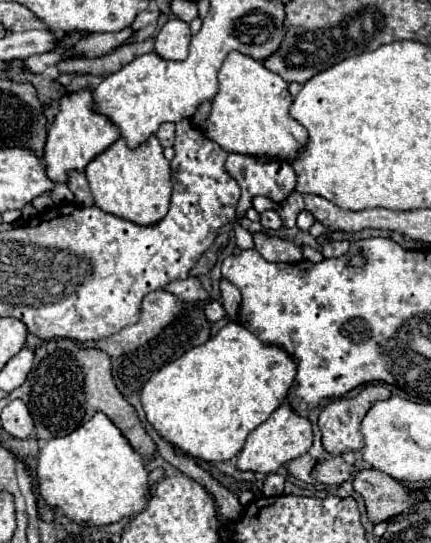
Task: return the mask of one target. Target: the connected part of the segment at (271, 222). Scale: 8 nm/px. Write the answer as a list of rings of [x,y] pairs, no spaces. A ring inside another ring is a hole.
[[[264,211],[260,223],[262,223],[266,229],[280,229],[280,227],[282,227],[282,219],[280,219],[280,215],[278,215],[276,211]]]

